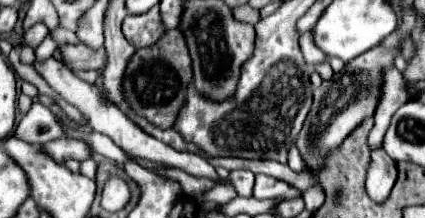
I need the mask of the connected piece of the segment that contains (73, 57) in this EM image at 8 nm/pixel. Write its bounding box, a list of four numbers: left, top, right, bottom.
[58,45,106,69]

